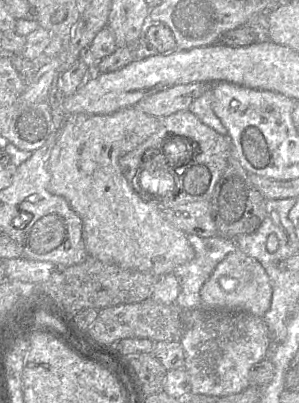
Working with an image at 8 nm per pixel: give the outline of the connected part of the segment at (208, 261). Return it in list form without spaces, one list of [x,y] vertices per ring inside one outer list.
[[[186,234],[195,251],[190,262],[178,266],[172,272],[180,285],[180,293],[175,304],[179,309],[202,309],[200,290],[210,278],[216,266],[225,257],[237,250],[232,239],[221,236],[202,238]]]

